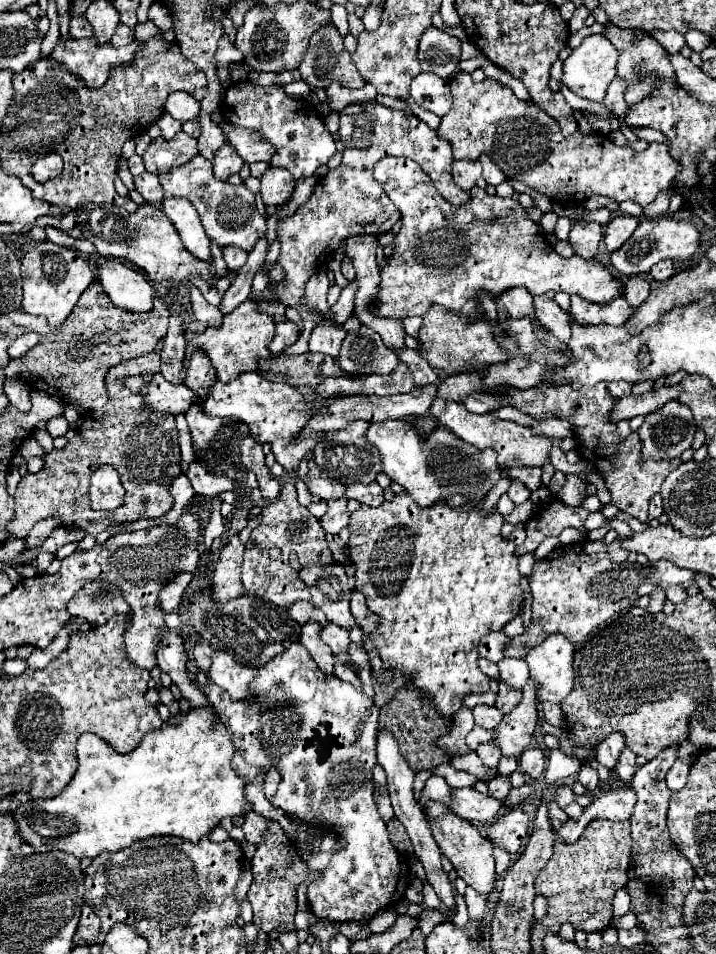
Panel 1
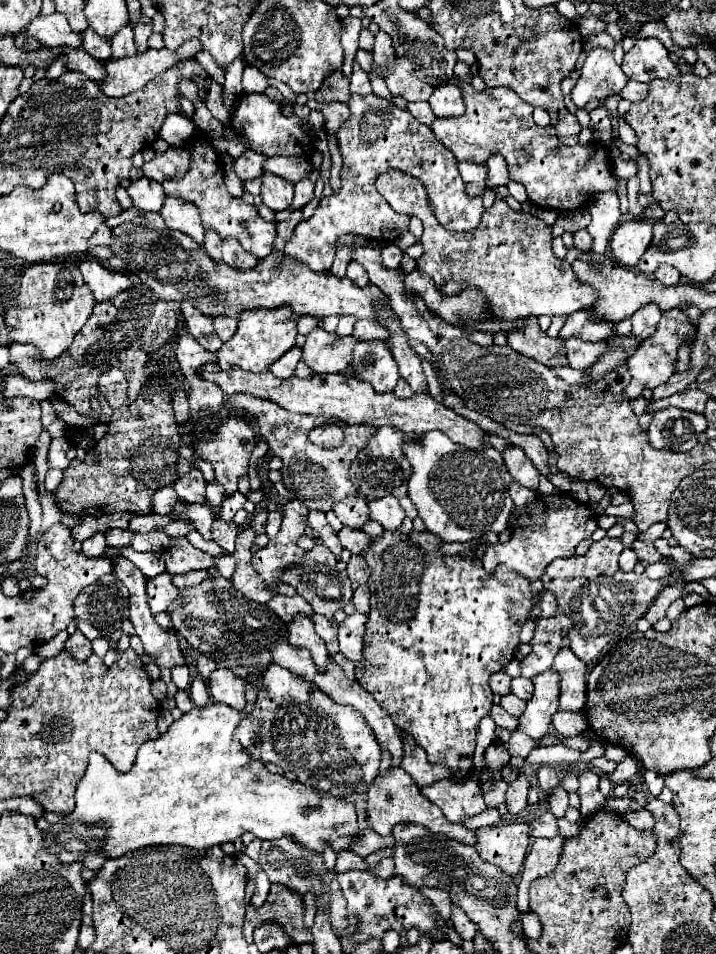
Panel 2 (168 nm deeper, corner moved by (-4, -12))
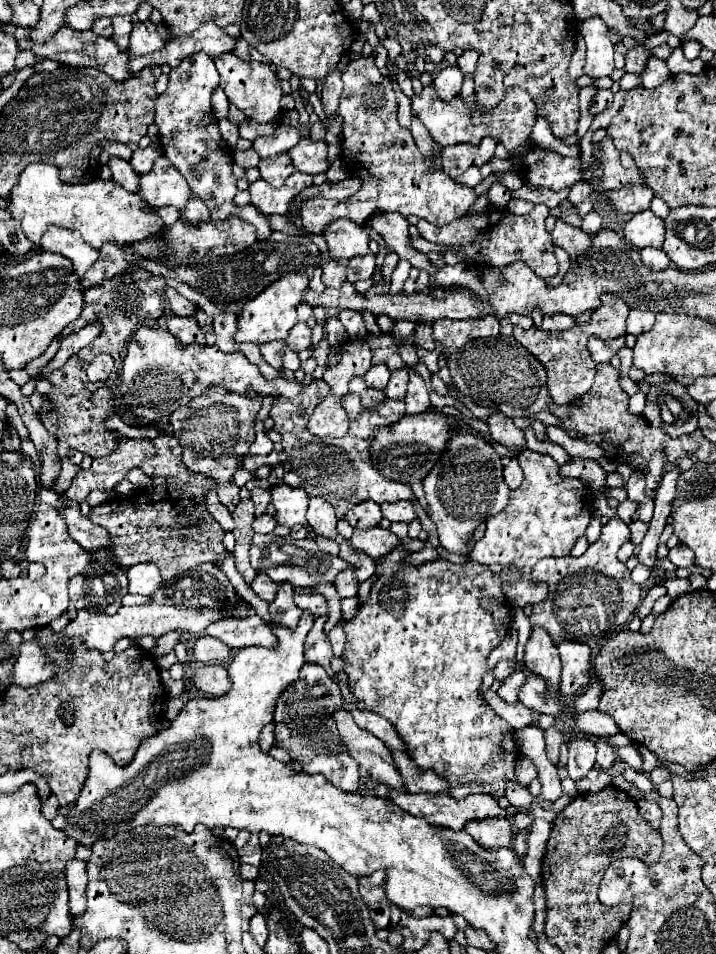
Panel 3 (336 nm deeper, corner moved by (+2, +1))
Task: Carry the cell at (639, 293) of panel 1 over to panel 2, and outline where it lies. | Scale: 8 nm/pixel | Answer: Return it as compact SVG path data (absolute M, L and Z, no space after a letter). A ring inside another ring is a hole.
M643 305L643 309L635 311L631 315L631 321L633 321L633 335L637 339L647 339L655 333L657 329L657 323L661 319L663 311L657 307L657 305Z

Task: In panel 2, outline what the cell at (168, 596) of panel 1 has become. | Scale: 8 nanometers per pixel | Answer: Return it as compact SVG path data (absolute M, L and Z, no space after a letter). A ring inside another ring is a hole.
M161 573L147 581L147 595L149 595L151 613L157 615L167 611L169 603L179 595L179 589L173 585L169 573Z

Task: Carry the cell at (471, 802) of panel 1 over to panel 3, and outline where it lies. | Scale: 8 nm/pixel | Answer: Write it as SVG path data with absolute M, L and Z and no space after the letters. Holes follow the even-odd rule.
M393 750L391 756L393 756L393 762L397 764L397 770L401 772L401 778L403 778L405 788L411 794L419 794L419 792L427 792L427 794L447 792L447 782L441 780L435 772L419 772L419 768L407 756L407 752Z

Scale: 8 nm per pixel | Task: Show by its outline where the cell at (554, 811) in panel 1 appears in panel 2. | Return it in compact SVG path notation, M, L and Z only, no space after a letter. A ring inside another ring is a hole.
M543 813L541 817L537 817L531 823L531 835L533 837L555 837L555 835L559 835L555 815L553 813Z

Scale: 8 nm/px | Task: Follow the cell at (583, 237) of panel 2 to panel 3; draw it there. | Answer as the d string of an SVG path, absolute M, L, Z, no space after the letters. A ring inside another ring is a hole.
M591 210L585 218L583 218L583 232L597 232L601 228L601 214L597 210Z

